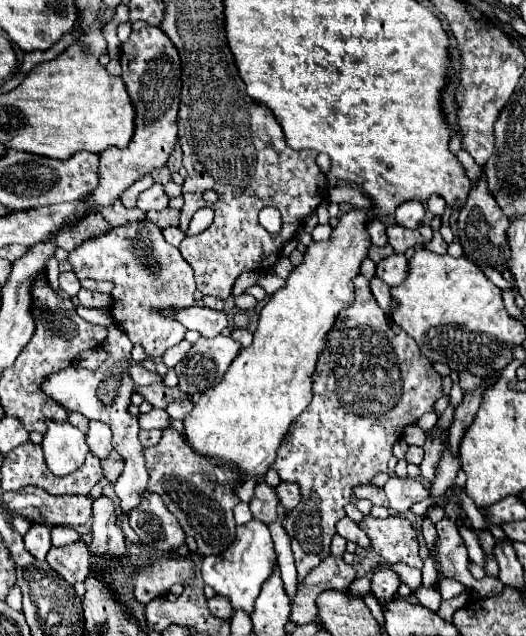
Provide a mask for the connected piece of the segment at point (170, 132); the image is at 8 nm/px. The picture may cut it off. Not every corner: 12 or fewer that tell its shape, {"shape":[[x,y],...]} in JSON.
{"shape":[[158,26],[122,44],[134,138],[100,154],[86,206],[112,206],[178,140],[180,56]]}

